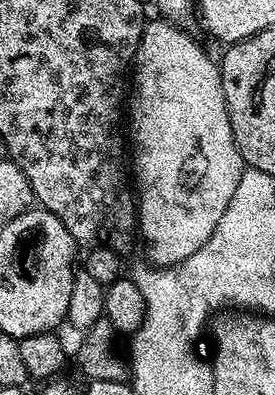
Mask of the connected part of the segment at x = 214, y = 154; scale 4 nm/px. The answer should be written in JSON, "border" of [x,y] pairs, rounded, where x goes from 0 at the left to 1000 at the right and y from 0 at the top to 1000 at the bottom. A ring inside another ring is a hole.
{"border":[[[611,51],[531,53],[513,84],[513,109],[498,116],[491,157],[498,190],[476,197],[476,256],[462,268],[462,329],[484,337],[484,359],[498,367],[498,392],[480,392],[476,420],[498,428],[498,461],[491,451],[491,481],[505,499],[495,504],[498,559],[505,565],[505,592],[531,603],[527,623],[542,630],[538,661],[575,678],[636,673],[680,648],[695,648],[720,628],[749,613],[796,567],[796,547],[840,516],[840,486],[855,486],[869,466],[869,446],[884,428],[876,387],[855,365],[855,344],[840,334],[840,304],[825,294],[825,263],[811,253],[811,213],[804,210],[804,180],[782,147],[771,147],[695,89],[647,58]]]}

